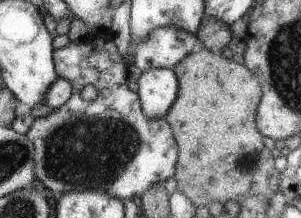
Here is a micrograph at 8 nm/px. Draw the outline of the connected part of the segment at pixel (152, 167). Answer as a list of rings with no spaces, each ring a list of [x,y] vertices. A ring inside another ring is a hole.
[[[110,30],[93,32],[80,42],[68,42],[63,46],[63,48],[54,50],[53,64],[57,76],[70,82],[70,85],[72,86],[71,96],[67,99],[67,102],[58,106],[55,111],[52,111],[44,117],[35,117],[31,127],[24,134],[27,137],[27,140],[29,140],[34,147],[33,162],[35,176],[41,181],[41,184],[43,184],[45,188],[49,188],[51,192],[58,192],[61,195],[71,191],[99,191],[125,202],[127,199],[132,199],[133,196],[140,198],[140,196],[153,187],[154,184],[163,183],[167,178],[172,176],[174,173],[173,170],[175,170],[177,146],[175,146],[175,140],[173,140],[173,136],[171,136],[171,130],[167,128],[167,122],[165,122],[165,120],[147,119],[143,114],[137,93],[133,93],[127,87],[127,68],[121,63],[119,54],[117,54],[117,50],[115,49],[115,44],[113,43],[113,34]],[[87,84],[91,84],[91,86],[93,86],[93,88],[98,92],[94,100],[84,101],[79,97],[80,90],[84,86],[87,86]]]

